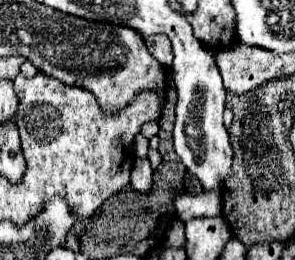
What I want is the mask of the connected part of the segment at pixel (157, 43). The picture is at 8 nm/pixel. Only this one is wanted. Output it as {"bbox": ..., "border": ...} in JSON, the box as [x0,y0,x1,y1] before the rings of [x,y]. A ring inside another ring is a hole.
{"bbox":[145,35,173,67],"border":[[[153,35],[153,37],[147,37],[145,39],[145,45],[147,49],[151,51],[151,55],[165,67],[171,65],[173,61],[173,53],[171,53],[171,41],[167,35]]]}

